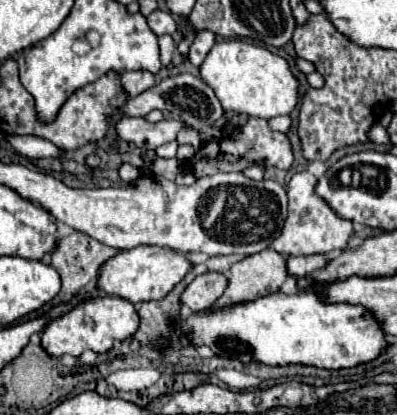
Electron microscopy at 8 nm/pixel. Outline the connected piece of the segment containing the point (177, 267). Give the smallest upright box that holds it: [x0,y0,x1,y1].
[97,246,191,302]

